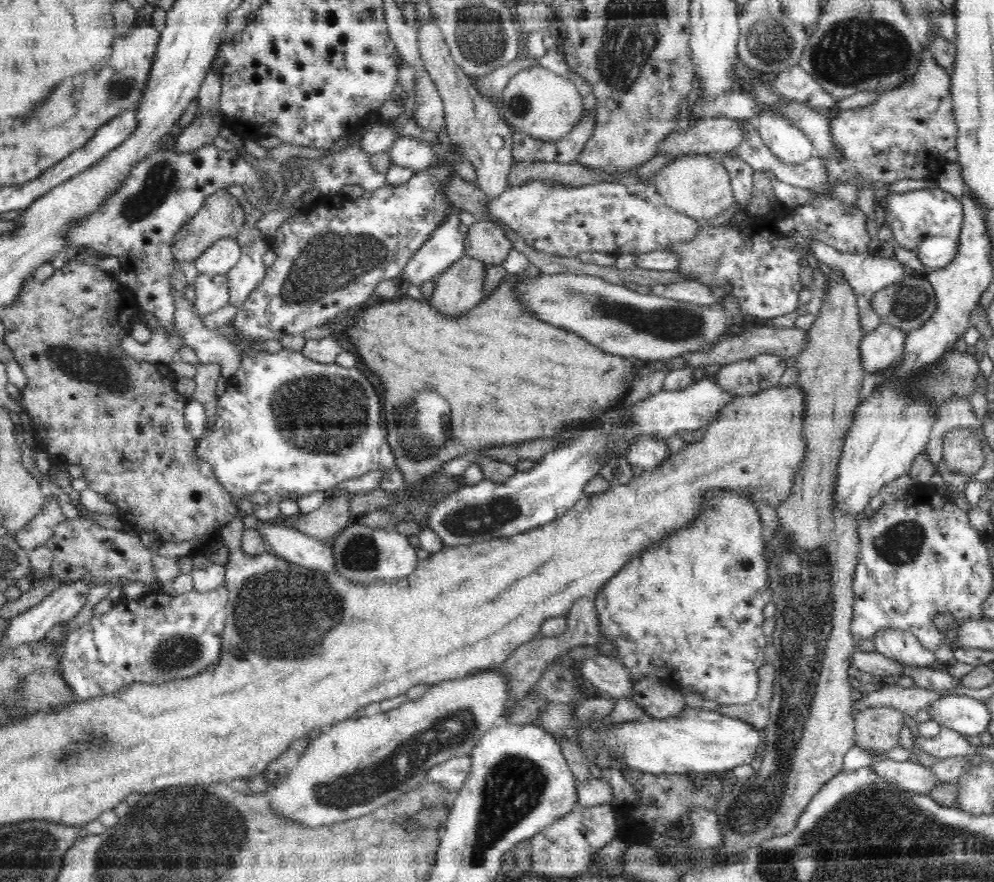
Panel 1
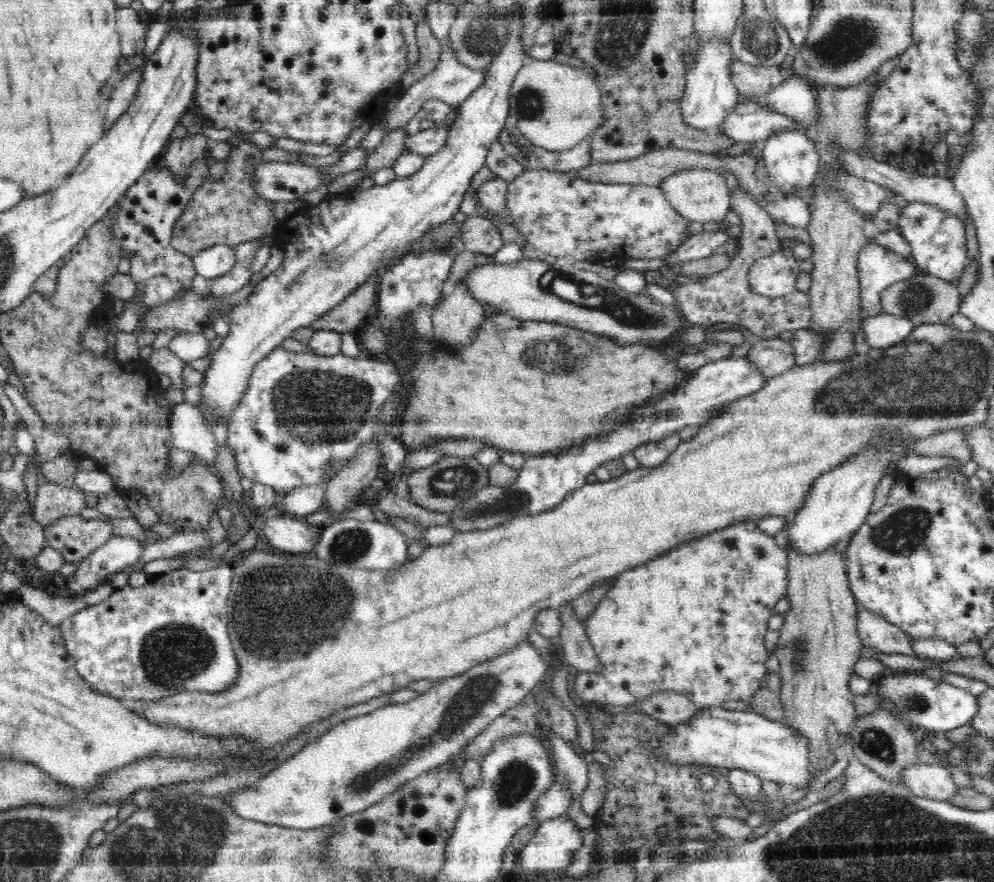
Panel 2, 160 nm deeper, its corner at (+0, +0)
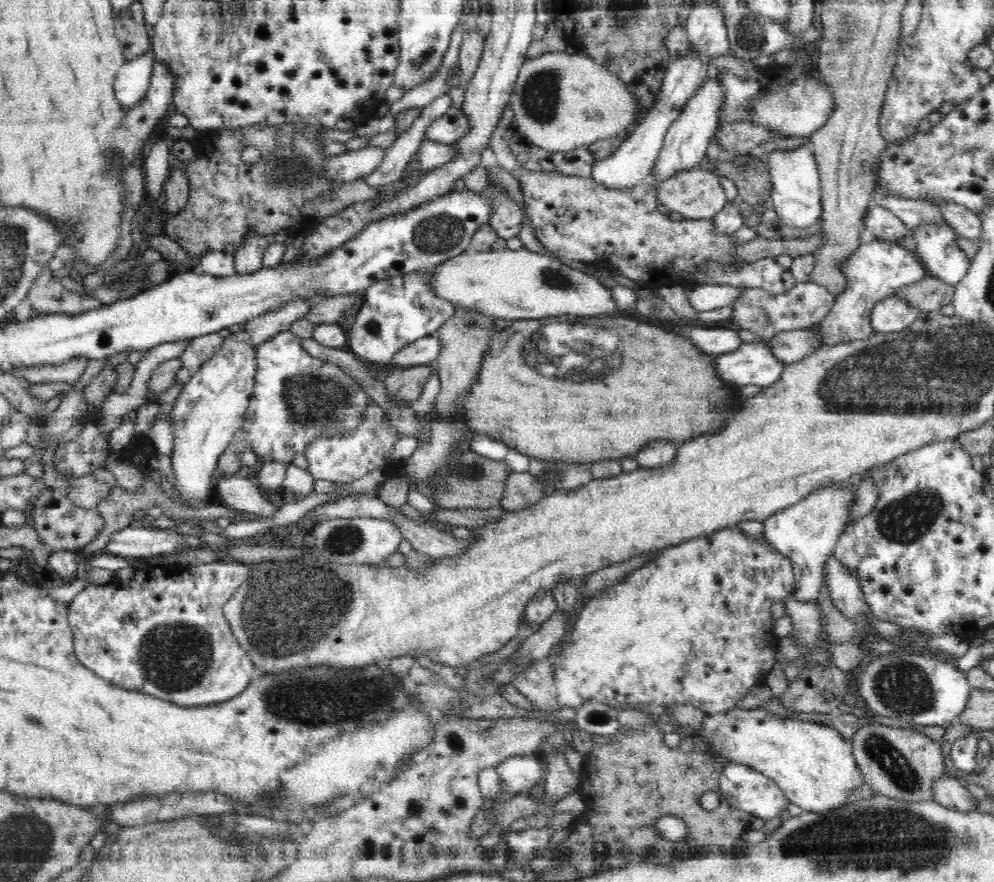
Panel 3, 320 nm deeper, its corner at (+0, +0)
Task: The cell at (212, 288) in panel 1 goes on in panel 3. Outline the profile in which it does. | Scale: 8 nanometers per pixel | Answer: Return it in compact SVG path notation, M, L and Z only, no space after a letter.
M282 230L273 236L250 236L244 246L234 254L234 269L236 273L245 275L262 268L263 252L270 243L286 242L290 233Z

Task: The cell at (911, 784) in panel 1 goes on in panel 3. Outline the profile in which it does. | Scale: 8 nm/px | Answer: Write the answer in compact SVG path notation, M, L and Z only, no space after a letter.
M945 773L932 784L934 800L942 806L960 812L978 811L978 799L968 791L966 784L957 777Z

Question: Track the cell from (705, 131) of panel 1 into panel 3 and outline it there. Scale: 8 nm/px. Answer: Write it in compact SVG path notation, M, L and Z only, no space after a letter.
M803 76L784 87L780 92L766 94L762 98L754 98L752 104L748 106L748 121L764 125L781 137L810 137L818 128L822 128L828 120L828 116L834 110L834 99L832 99L832 89L821 78L814 76Z

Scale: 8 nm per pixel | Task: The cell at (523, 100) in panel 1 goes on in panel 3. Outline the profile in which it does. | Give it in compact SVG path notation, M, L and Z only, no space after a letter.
M546 52L525 60L510 97L510 106L515 126L525 139L552 153L568 152L601 139L618 137L620 132L628 130L634 124L639 101L628 88L627 84L610 70L602 64L598 65L594 59L582 52Z

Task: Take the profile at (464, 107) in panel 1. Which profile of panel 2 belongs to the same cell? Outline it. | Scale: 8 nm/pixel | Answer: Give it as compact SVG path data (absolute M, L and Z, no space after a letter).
M494 176L492 180L484 182L482 186L476 189L477 200L483 210L487 210L489 214L507 220L508 224L513 225L510 211L506 207L506 194L508 192L509 182L501 177Z

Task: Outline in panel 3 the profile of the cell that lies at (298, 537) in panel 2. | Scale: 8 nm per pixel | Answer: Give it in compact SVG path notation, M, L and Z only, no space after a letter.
M222 475L214 487L224 503L232 509L246 514L256 514L257 520L271 518L280 510L273 504L272 498L265 496L251 477L239 478L234 475Z

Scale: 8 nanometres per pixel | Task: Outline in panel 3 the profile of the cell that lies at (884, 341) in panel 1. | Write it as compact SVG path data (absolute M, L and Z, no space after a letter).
M898 295L887 296L875 303L871 312L871 325L874 333L898 332L918 318L920 309L908 305L908 301Z

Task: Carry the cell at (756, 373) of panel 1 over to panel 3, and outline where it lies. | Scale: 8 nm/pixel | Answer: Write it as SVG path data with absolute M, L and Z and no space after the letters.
M812 325L779 332L766 343L772 347L776 359L787 365L816 352L822 346L822 335L818 325Z

